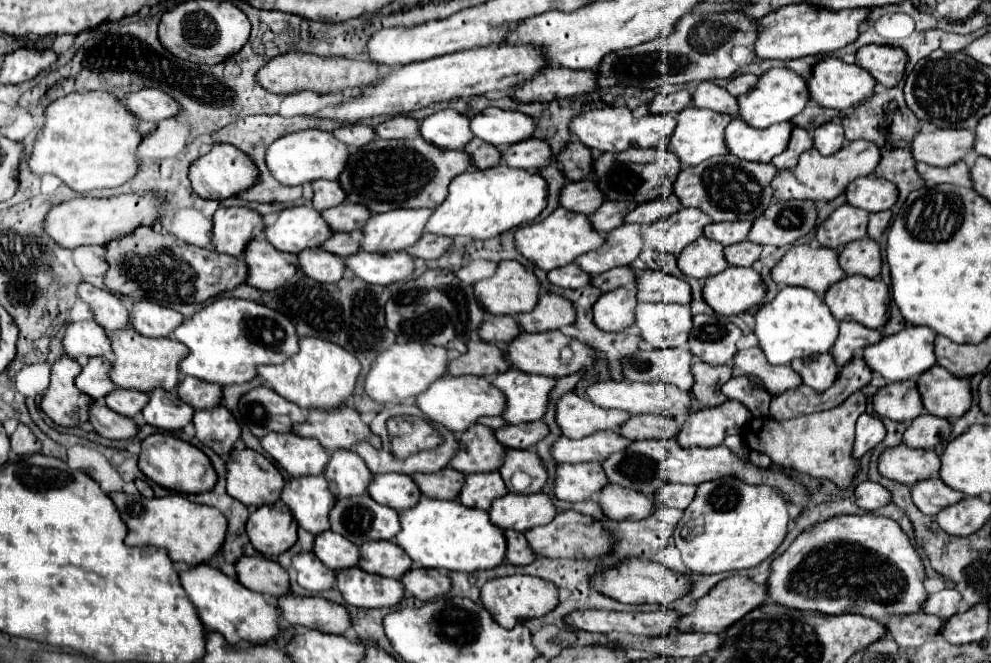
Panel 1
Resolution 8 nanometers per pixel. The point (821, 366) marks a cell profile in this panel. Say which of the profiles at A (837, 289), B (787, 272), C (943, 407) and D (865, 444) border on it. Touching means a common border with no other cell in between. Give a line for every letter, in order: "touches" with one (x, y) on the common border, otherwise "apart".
A: apart
B: apart
C: apart
D: apart

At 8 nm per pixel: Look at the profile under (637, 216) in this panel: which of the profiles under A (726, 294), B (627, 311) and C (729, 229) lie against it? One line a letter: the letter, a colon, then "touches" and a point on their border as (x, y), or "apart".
A: apart
B: apart
C: apart

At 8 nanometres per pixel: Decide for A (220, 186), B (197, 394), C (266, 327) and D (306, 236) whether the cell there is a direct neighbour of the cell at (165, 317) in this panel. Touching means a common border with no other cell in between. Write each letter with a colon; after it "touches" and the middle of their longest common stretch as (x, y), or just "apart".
A: apart
B: apart
C: touches (177, 327)
D: apart

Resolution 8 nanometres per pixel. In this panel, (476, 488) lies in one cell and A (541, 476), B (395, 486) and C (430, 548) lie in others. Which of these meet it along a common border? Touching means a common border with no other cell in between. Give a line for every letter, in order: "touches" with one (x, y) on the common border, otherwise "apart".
A: touches (503, 480)
B: apart
C: touches (472, 507)

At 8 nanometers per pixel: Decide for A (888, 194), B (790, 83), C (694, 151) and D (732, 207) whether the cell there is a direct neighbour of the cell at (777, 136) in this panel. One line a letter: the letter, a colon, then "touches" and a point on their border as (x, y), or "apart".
A: apart
B: touches (761, 128)
C: touches (724, 136)
D: touches (749, 159)

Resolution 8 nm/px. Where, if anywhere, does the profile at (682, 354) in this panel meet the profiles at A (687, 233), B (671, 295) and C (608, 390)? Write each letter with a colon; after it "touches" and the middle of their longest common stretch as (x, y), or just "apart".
A: apart
B: apart
C: touches (661, 381)

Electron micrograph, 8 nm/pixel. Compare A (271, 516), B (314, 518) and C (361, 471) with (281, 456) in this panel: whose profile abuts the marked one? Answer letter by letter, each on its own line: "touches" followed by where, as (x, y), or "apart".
A: apart
B: touches (307, 475)
C: touches (327, 463)

